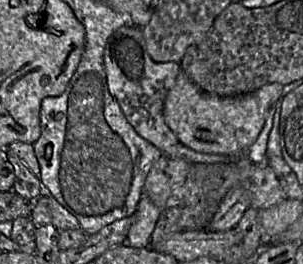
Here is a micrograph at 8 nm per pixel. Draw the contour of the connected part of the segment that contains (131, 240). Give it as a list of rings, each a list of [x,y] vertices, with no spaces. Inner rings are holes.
[[[144,186],[142,196],[137,206],[137,210],[133,216],[133,222],[128,231],[125,244],[135,248],[148,248],[151,234],[160,214],[160,209],[157,208],[149,197],[144,196]]]

